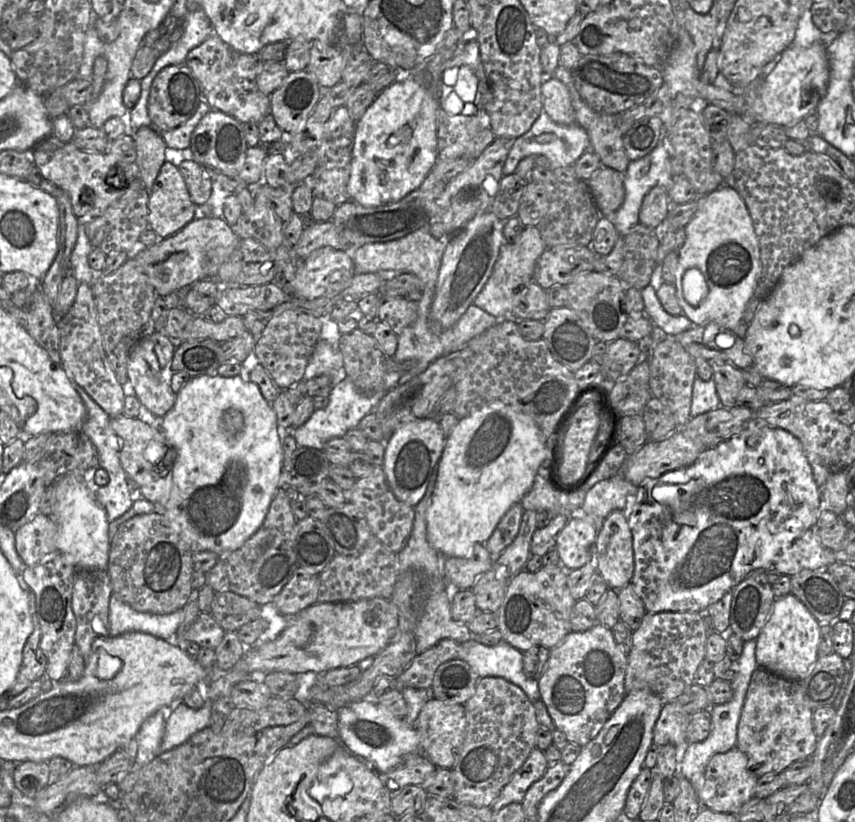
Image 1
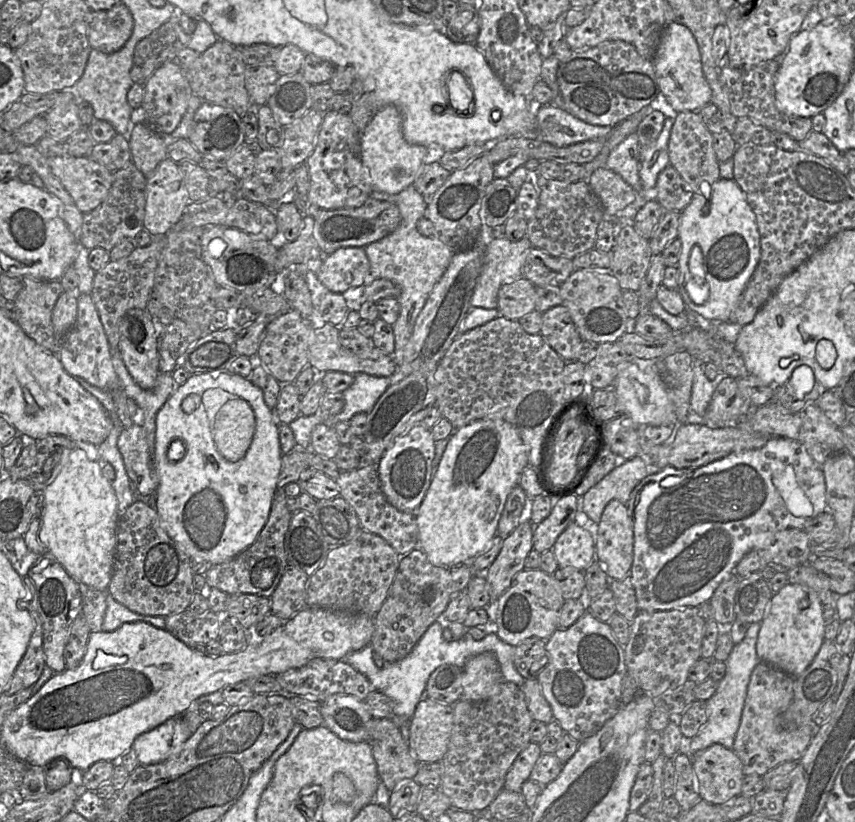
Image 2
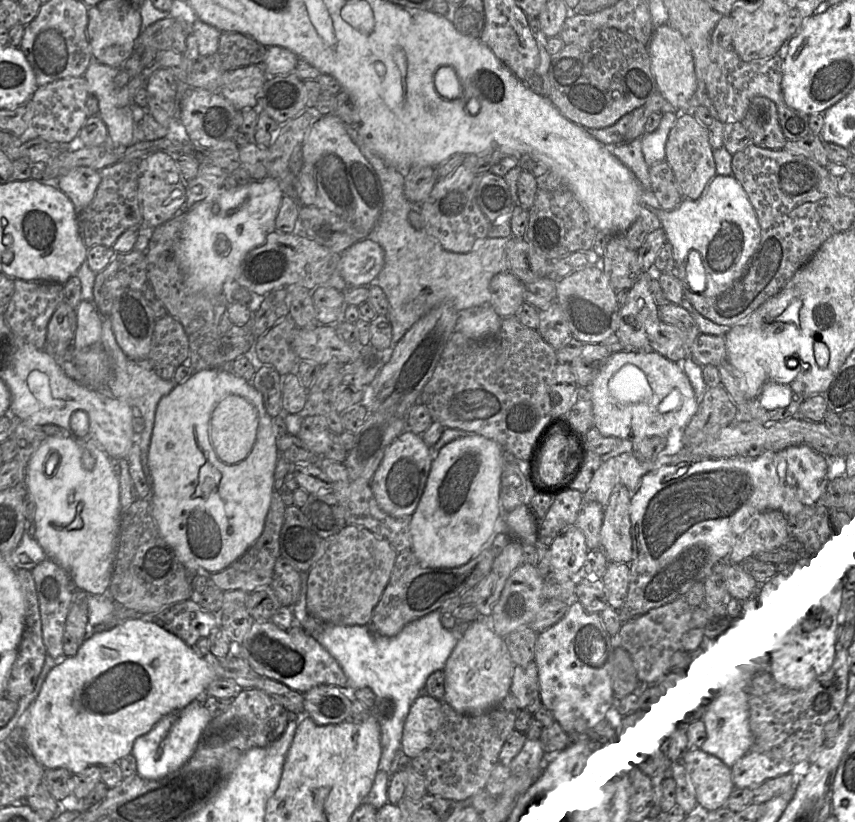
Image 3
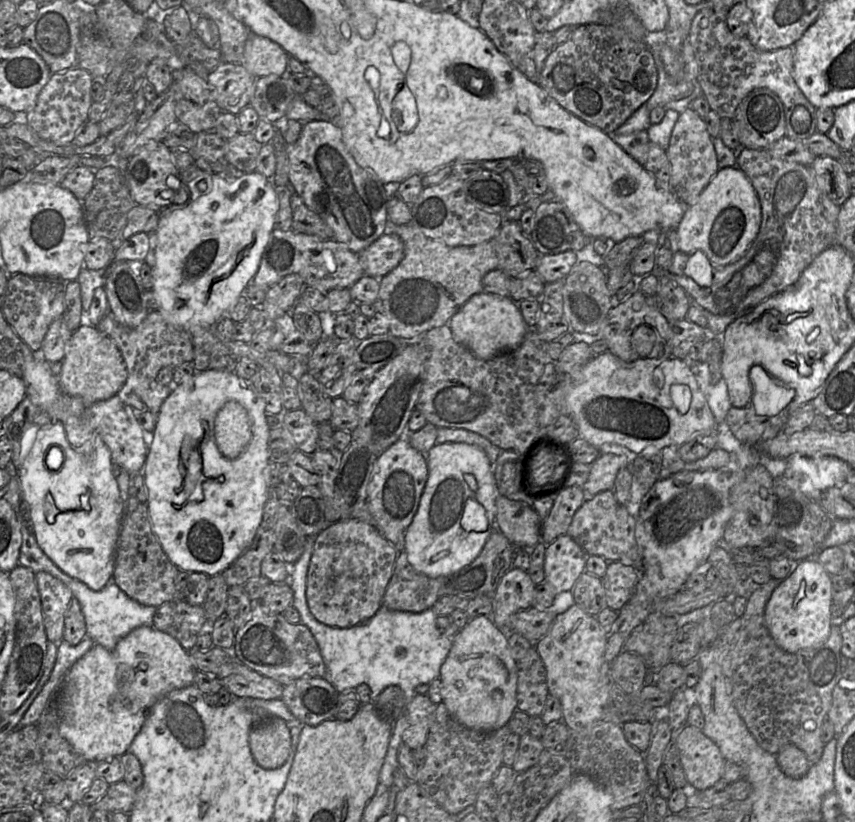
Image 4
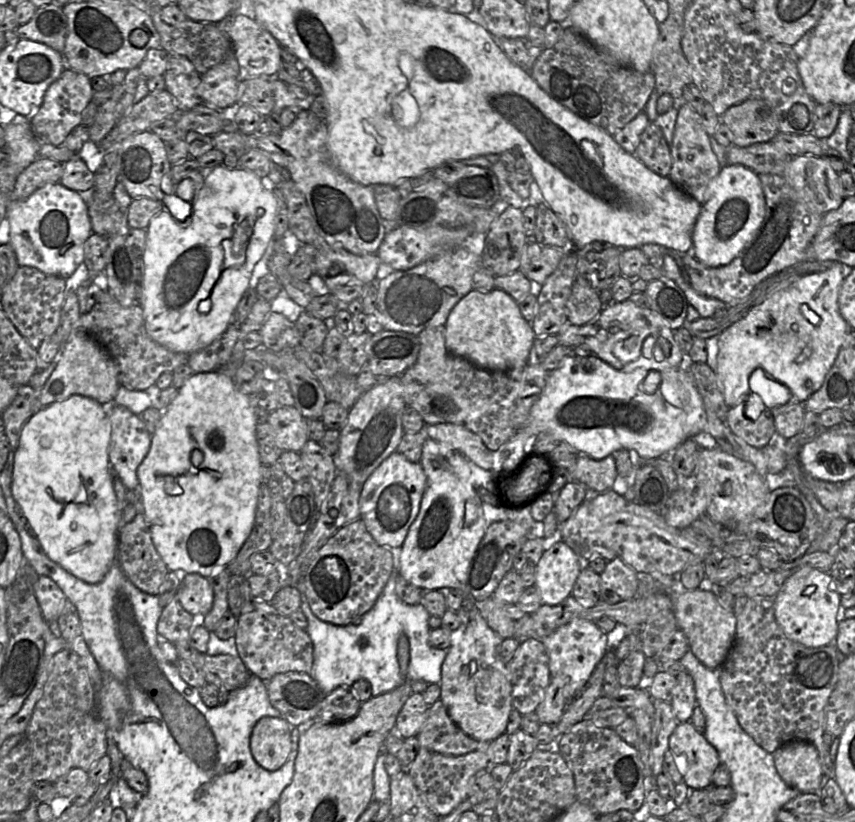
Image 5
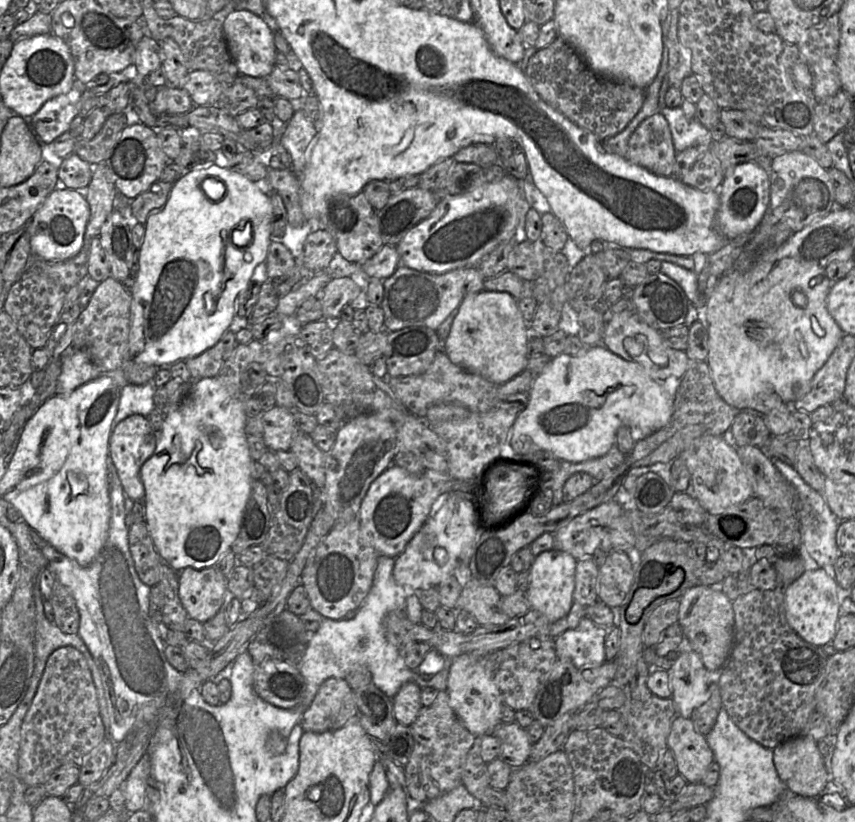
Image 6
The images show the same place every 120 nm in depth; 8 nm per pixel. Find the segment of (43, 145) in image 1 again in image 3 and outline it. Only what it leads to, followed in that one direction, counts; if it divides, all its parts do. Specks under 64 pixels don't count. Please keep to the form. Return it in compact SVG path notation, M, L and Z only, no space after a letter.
M82 166L63 173L57 180L57 186L79 210L92 201L100 182L100 171Z

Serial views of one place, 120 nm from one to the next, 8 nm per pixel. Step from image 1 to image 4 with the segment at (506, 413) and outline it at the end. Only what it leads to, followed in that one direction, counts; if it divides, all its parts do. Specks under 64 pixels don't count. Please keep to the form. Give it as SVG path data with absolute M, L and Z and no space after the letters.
M465 443L435 444L426 454L428 479L418 510L404 534L404 549L410 564L429 577L453 574L472 563L496 528L496 499L500 495L493 465L485 452Z

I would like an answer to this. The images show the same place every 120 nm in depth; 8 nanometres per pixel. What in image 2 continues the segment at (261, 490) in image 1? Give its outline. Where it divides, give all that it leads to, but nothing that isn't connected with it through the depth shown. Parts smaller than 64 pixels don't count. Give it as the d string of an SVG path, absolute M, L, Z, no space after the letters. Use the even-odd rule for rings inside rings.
M228 371L192 374L183 385L177 386L156 416L152 469L157 481L155 509L161 527L190 559L203 559L215 565L236 557L255 542L268 520L281 471L282 455L279 423L274 411L266 405L259 387L249 378ZM209 389L225 390L235 398L246 401L253 409L256 421L254 437L245 456L237 462L227 461L216 448L202 402L204 392ZM174 439L182 440L186 446L186 454L178 462L170 461L167 456L168 447Z

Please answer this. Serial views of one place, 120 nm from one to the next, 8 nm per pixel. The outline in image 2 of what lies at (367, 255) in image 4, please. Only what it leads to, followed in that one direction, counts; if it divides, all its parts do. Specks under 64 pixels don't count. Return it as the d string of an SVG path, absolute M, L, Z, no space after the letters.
M342 247L323 256L316 277L324 290L340 294L351 287L365 285L370 278L370 263L364 247Z

